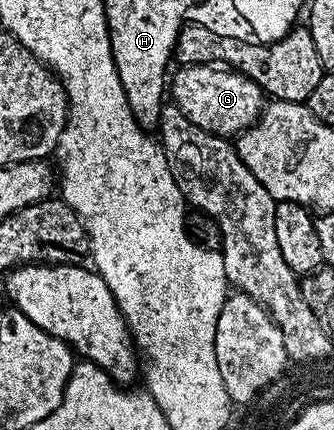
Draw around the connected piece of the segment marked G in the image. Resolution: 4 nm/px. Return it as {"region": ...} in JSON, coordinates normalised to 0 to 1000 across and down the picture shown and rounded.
{"region":[[[554,151],[530,163],[509,179],[512,242],[527,244],[533,258],[545,258],[557,277],[569,277],[569,286],[605,295],[605,305],[695,323],[766,288],[790,258],[790,209],[772,202],[772,193],[760,193],[760,184],[710,170],[704,160],[647,151]]]}

